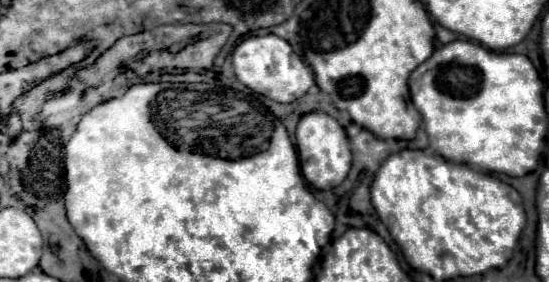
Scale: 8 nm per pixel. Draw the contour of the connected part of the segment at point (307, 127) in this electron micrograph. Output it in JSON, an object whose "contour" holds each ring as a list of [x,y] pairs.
{"contour":[[[313,111],[301,117],[297,125],[297,151],[301,161],[301,173],[307,179],[307,183],[315,189],[333,189],[343,183],[351,169],[351,149],[345,129],[327,113]]]}

